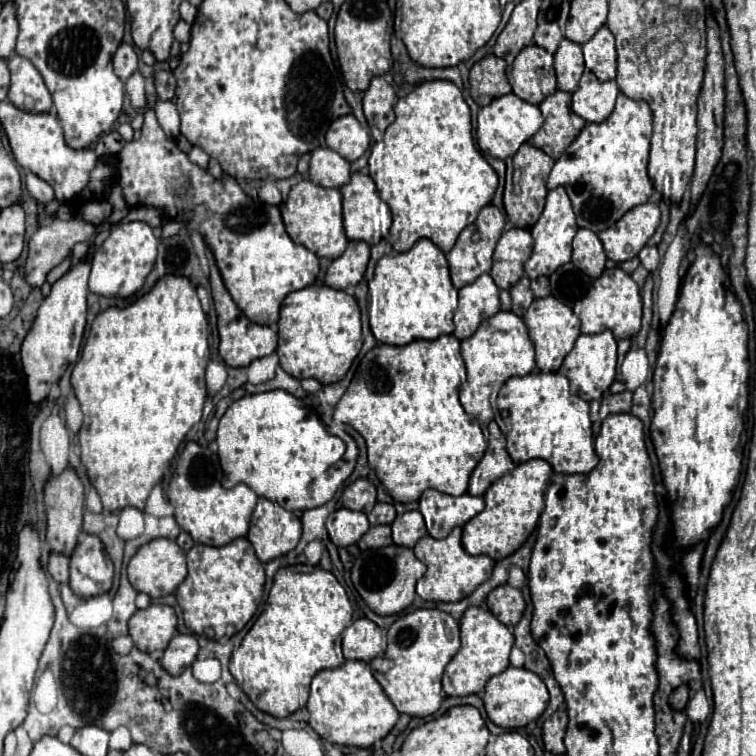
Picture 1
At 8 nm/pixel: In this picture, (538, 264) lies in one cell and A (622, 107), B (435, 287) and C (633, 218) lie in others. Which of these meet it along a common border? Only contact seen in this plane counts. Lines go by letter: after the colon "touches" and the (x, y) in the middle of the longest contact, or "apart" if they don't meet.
A: touches (570, 203)
B: apart
C: apart

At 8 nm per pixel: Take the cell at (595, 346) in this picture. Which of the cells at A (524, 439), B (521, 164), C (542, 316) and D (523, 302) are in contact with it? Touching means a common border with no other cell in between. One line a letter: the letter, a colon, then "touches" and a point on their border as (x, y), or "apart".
A: touches (570, 388)
B: apart
C: touches (569, 351)
D: apart

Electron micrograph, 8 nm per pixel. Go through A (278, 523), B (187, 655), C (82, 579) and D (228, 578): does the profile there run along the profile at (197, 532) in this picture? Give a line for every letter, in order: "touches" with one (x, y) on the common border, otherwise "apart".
A: touches (250, 516)
B: apart
C: apart
D: touches (219, 545)

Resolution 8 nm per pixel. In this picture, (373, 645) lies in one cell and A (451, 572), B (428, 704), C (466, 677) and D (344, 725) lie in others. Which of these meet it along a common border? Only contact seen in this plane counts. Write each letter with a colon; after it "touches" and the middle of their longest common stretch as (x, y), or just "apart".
A: apart
B: touches (384, 650)
C: apart
D: touches (358, 659)

